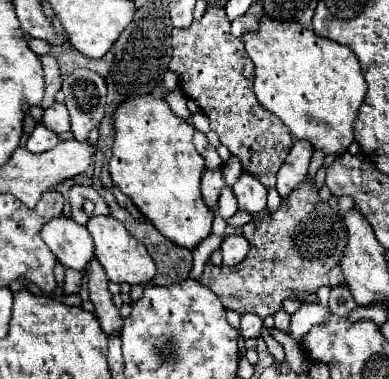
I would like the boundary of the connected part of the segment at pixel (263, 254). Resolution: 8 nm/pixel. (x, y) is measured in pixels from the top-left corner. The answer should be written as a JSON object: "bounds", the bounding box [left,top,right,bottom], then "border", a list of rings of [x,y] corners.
{"bounds":[201,180,347,318],"border":[[[315,180],[301,182],[297,190],[283,198],[277,212],[253,216],[253,220],[243,226],[243,236],[251,242],[251,250],[245,260],[237,266],[215,266],[211,260],[207,260],[201,282],[219,296],[225,310],[235,310],[237,314],[251,312],[259,318],[267,318],[279,312],[283,308],[283,300],[287,298],[297,298],[303,302],[303,296],[309,292],[309,288],[311,294],[315,294],[321,286],[329,286],[329,272],[341,262],[347,246],[347,226],[343,222],[343,214],[333,212],[331,206],[319,198]]]}

